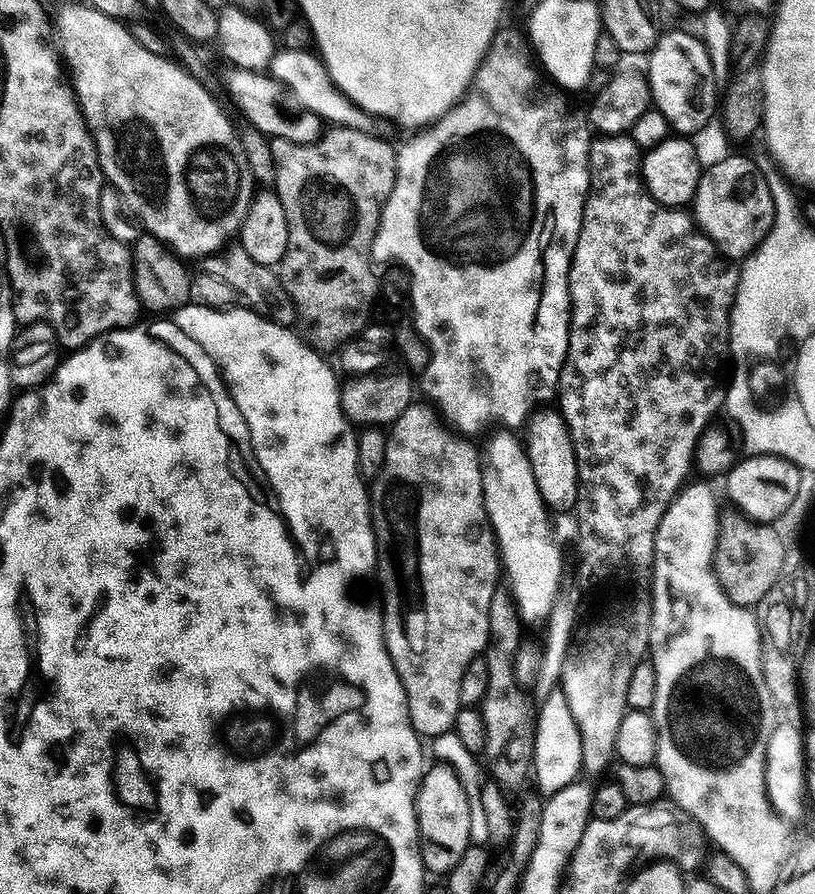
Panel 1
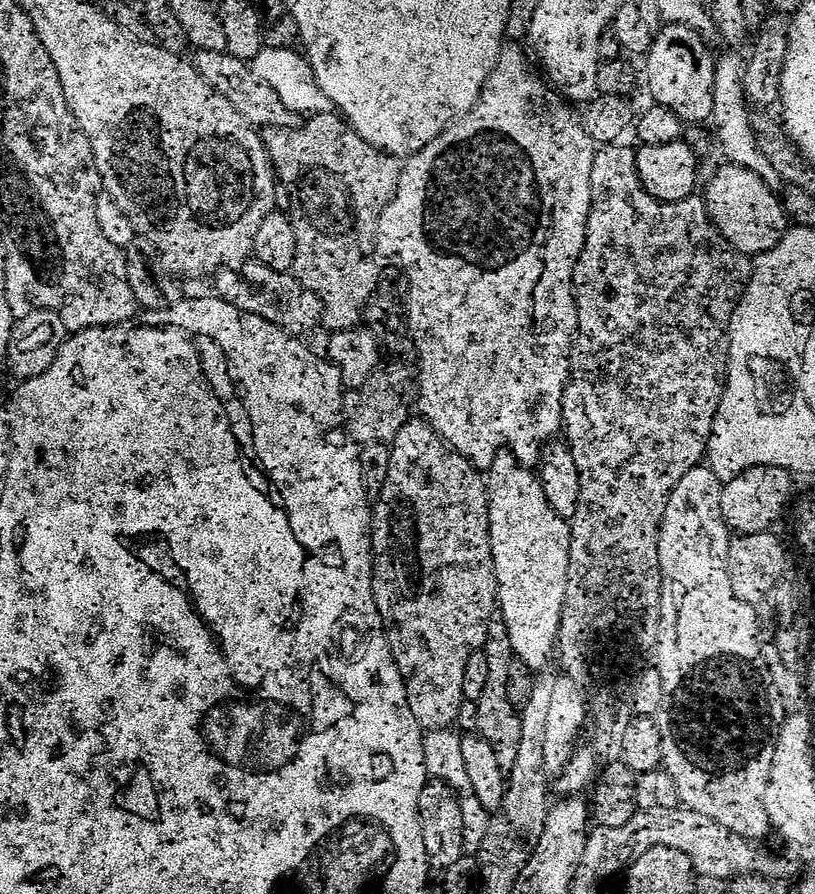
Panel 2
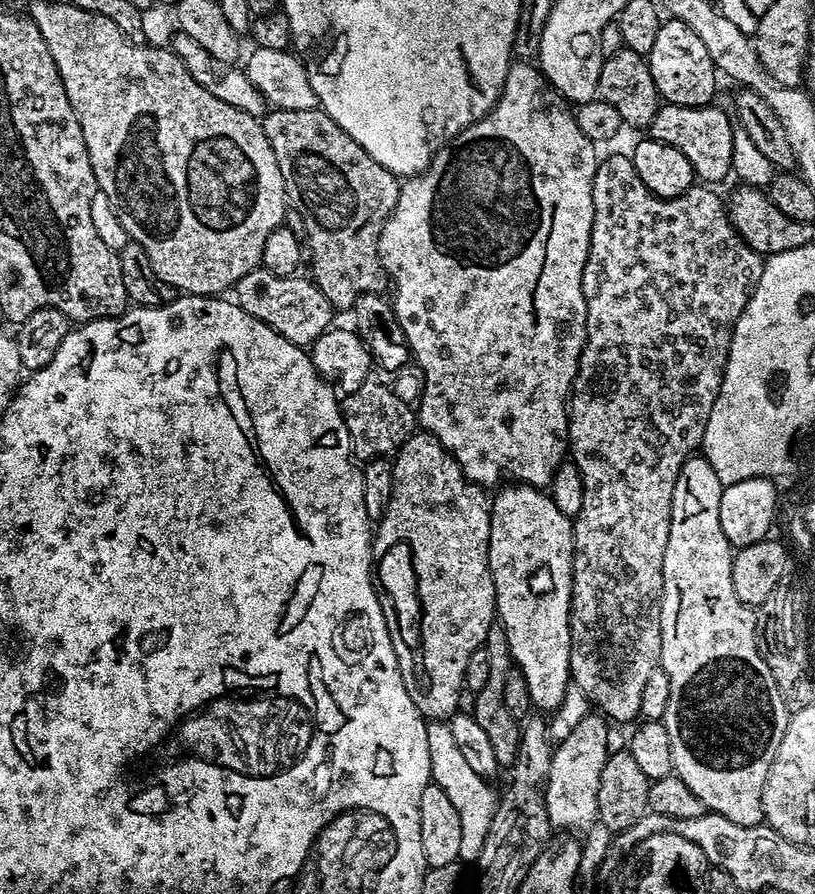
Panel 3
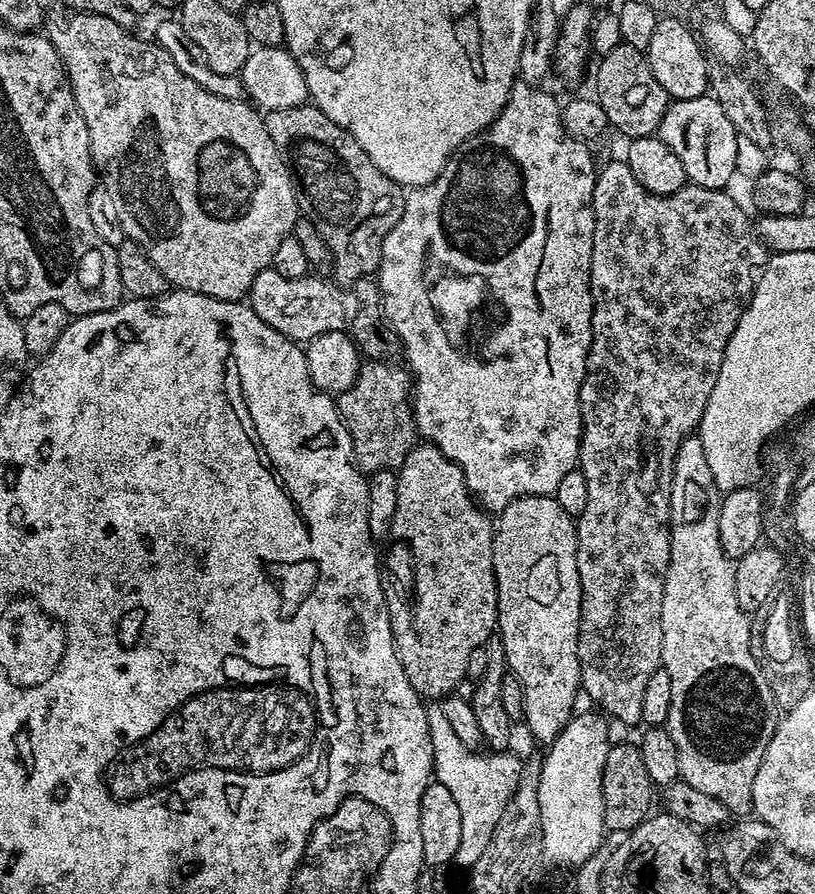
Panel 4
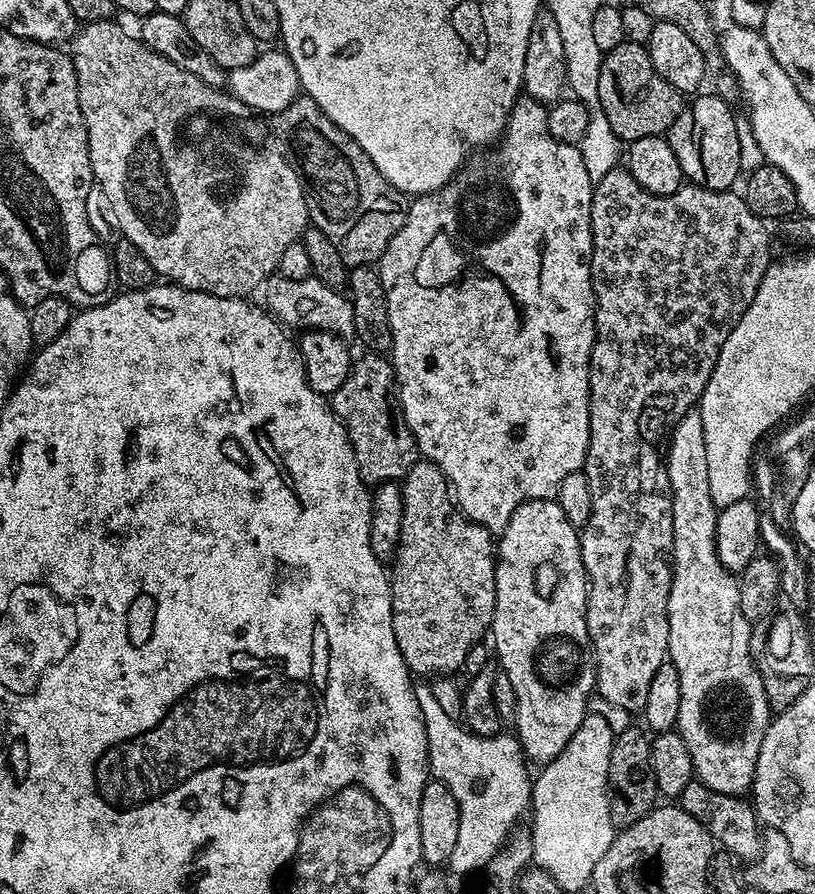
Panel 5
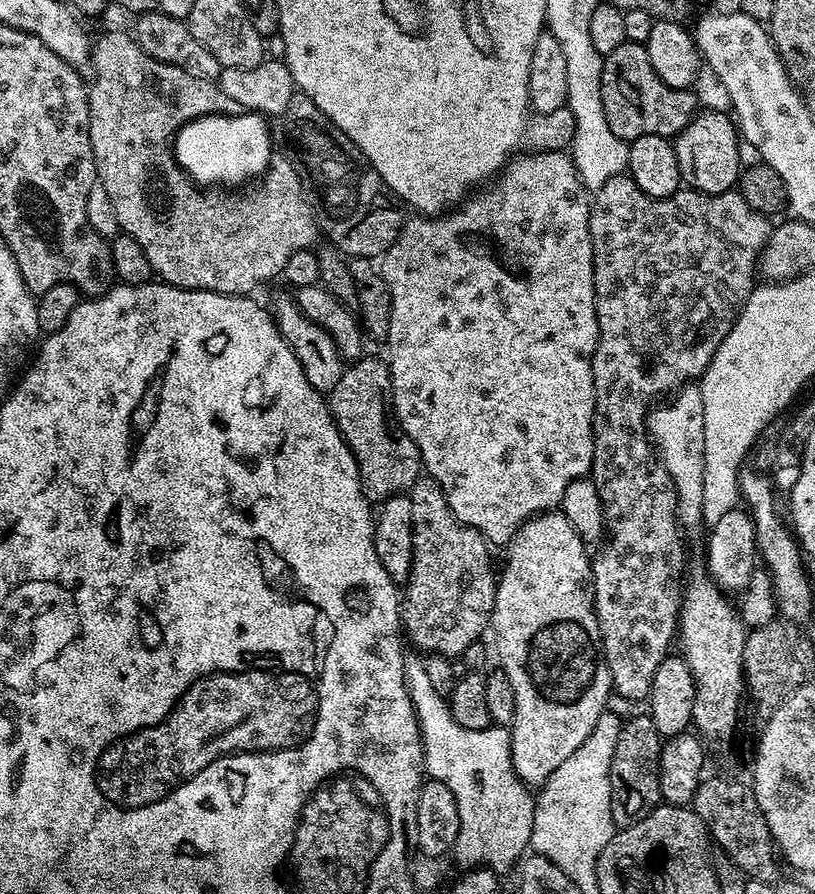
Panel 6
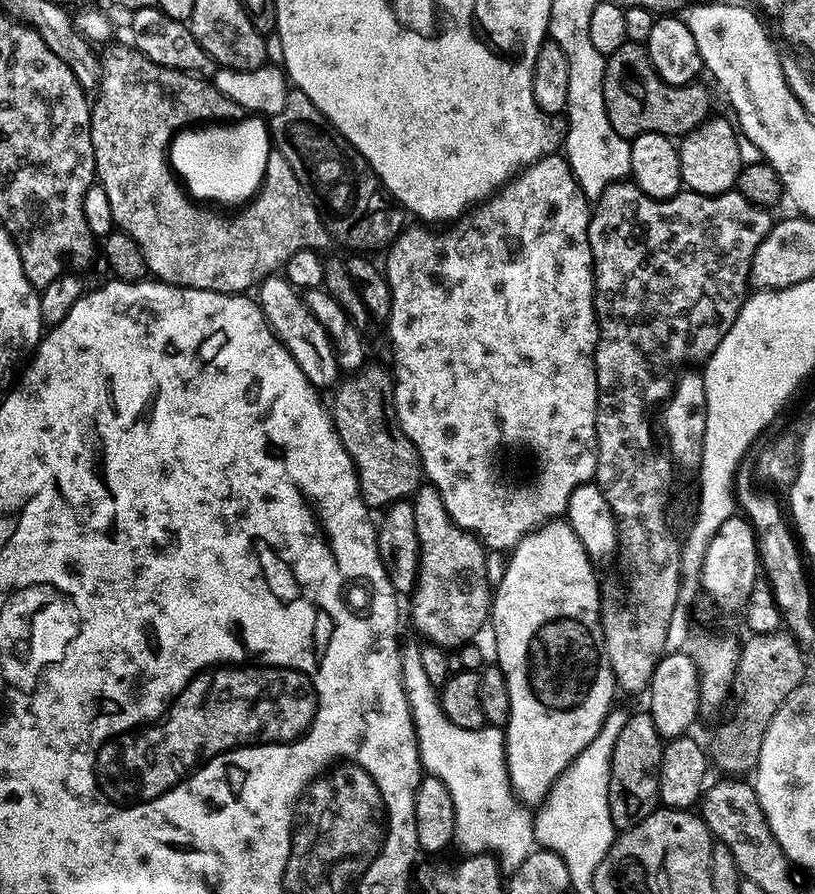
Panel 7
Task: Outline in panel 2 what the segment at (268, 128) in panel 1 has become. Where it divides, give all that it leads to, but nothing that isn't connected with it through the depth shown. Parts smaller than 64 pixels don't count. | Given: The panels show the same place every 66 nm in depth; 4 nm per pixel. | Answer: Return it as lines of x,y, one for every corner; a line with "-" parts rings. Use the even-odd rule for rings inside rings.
199,50
195,53
194,63
196,65
196,75
210,85
246,122
250,122
257,129
269,128
270,126
282,126
283,128
297,128
302,126
305,117
299,112
290,110
282,103
282,98
270,90
251,70
249,61
240,60
237,56
231,56
229,52
219,52
218,50

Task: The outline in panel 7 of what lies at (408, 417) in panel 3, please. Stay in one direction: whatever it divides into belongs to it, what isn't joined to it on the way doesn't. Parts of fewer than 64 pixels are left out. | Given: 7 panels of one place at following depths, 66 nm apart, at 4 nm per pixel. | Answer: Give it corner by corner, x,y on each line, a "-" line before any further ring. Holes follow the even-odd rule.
365,366
344,379
339,381
335,389
336,401
330,404
332,422
346,454
350,454
352,465
356,468
360,497
369,509
384,510
389,504
415,496
420,489
420,455
396,421
396,408
392,405
394,380
390,372
384,368

